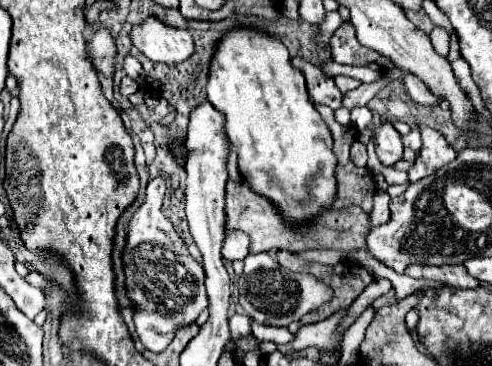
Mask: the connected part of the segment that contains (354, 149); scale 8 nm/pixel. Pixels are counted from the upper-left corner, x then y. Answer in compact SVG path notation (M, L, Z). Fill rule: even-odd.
M359 142L351 144L351 162L355 166L365 166L367 164L367 148Z

